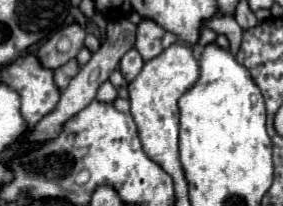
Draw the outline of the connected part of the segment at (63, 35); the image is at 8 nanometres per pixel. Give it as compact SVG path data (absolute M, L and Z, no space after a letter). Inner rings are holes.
M73 23L65 29L59 29L43 47L39 47L37 57L45 67L59 69L79 53L79 49L83 47L83 39L85 31L77 23Z

